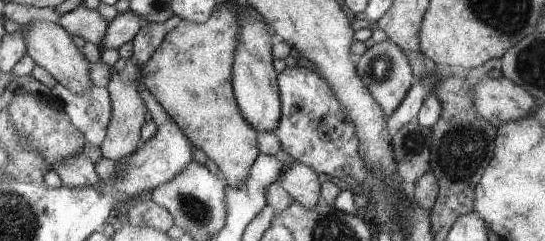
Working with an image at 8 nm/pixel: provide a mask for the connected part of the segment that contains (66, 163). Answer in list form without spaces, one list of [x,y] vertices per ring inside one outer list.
[[[83,152],[73,158],[61,160],[49,168],[61,178],[61,186],[67,186],[67,188],[83,188],[83,186],[99,184],[95,164]]]

